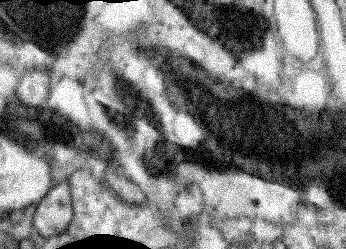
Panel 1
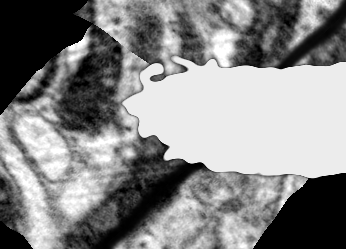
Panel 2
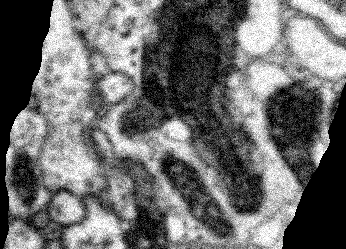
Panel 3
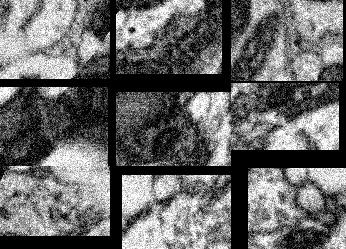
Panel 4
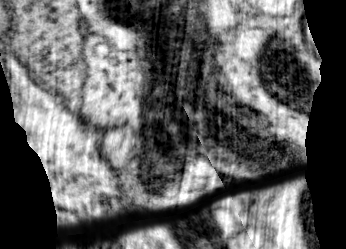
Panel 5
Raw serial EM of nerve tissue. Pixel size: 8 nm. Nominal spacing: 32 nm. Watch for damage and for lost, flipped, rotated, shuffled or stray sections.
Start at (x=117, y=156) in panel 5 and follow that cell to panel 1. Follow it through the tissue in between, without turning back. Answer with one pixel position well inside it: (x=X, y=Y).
(x=189, y=204)

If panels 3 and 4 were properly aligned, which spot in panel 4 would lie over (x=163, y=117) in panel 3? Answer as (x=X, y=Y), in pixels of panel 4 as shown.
(x=186, y=128)

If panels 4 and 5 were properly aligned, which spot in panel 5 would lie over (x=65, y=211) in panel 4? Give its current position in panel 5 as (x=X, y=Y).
(x=51, y=60)

